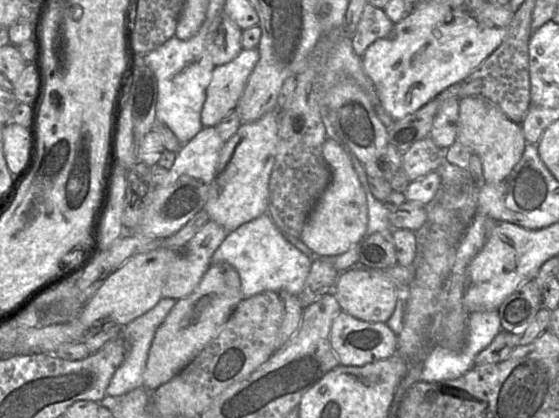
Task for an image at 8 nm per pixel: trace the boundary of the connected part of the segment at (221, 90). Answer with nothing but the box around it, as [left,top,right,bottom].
[201,48,258,127]

